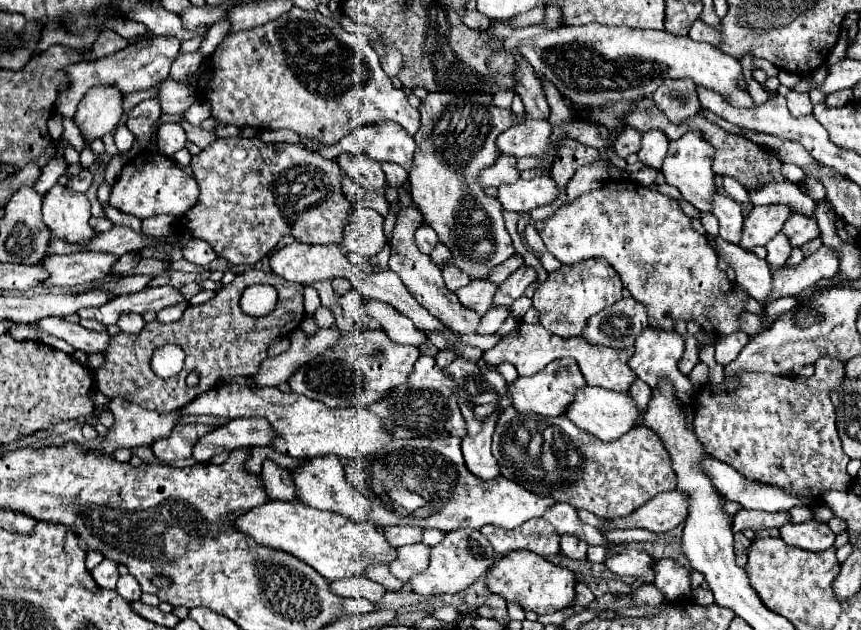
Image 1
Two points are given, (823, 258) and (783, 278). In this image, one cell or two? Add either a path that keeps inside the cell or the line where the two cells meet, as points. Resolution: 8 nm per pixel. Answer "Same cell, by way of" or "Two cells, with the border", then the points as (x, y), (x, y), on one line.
Same cell, by way of (805, 273)

